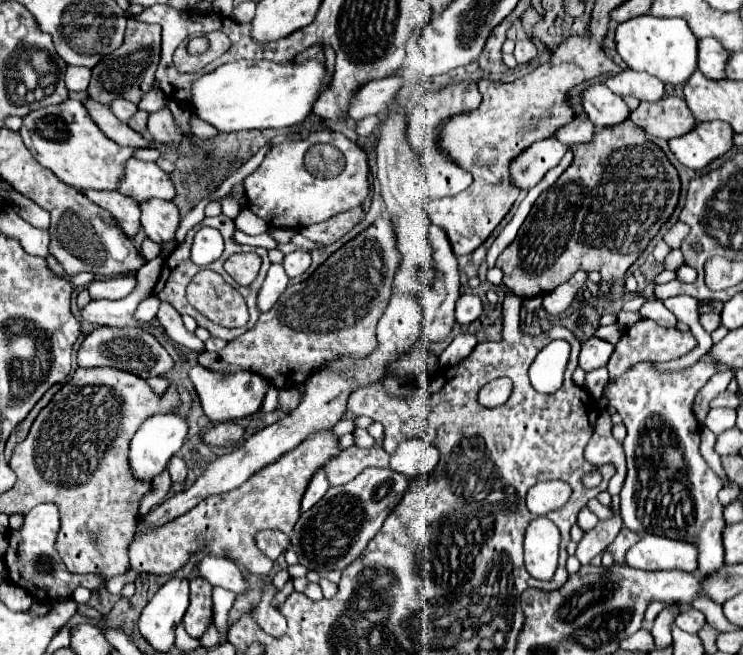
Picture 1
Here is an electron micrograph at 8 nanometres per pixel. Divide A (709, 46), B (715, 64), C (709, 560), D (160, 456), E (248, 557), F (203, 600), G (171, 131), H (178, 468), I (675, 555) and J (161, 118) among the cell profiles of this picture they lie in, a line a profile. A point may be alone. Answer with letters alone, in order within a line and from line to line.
A B
C
D
E
F
G J
H
I

